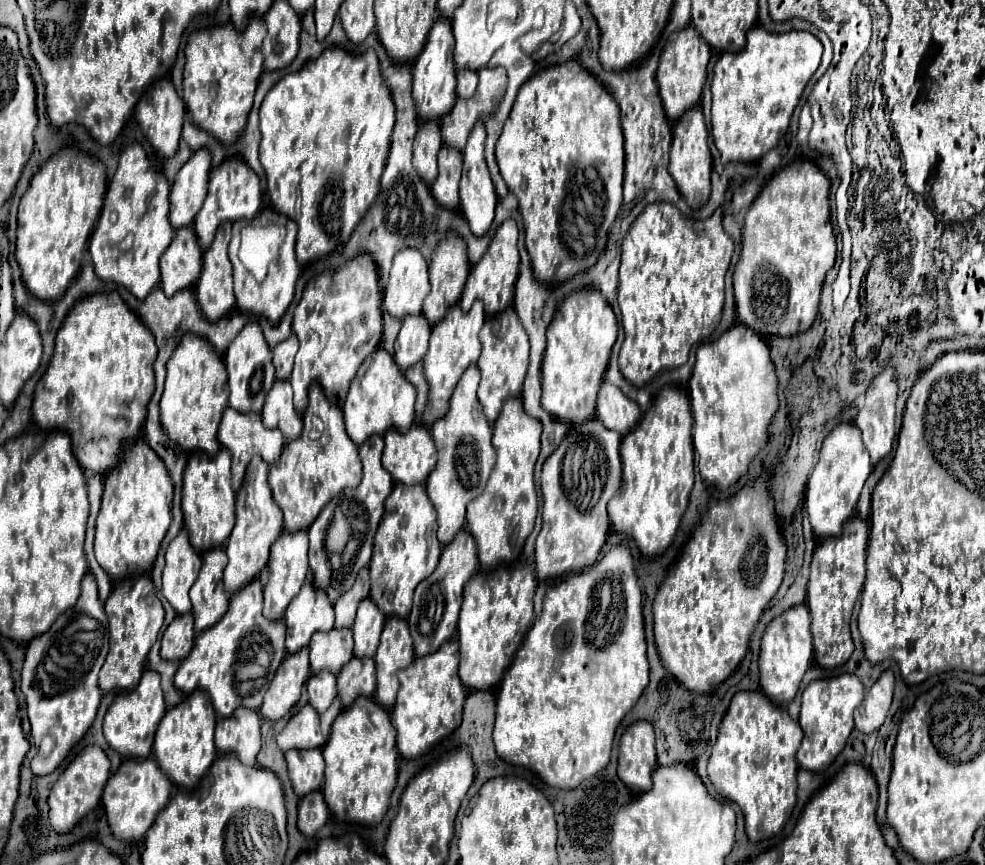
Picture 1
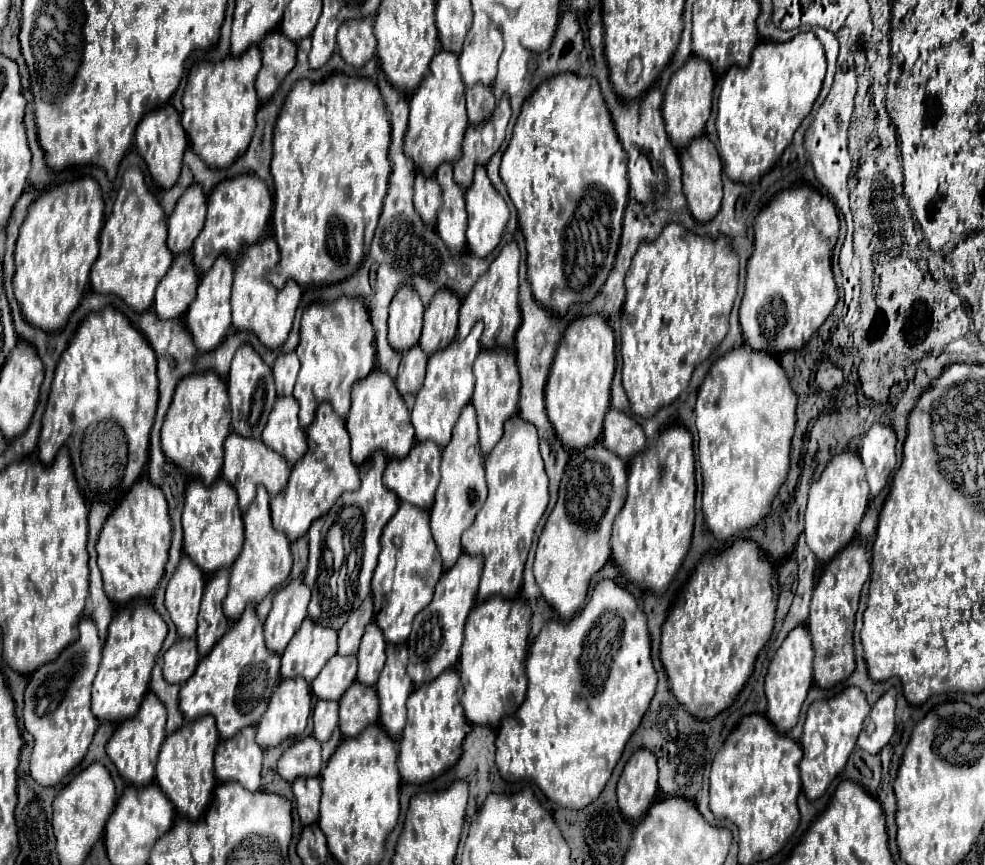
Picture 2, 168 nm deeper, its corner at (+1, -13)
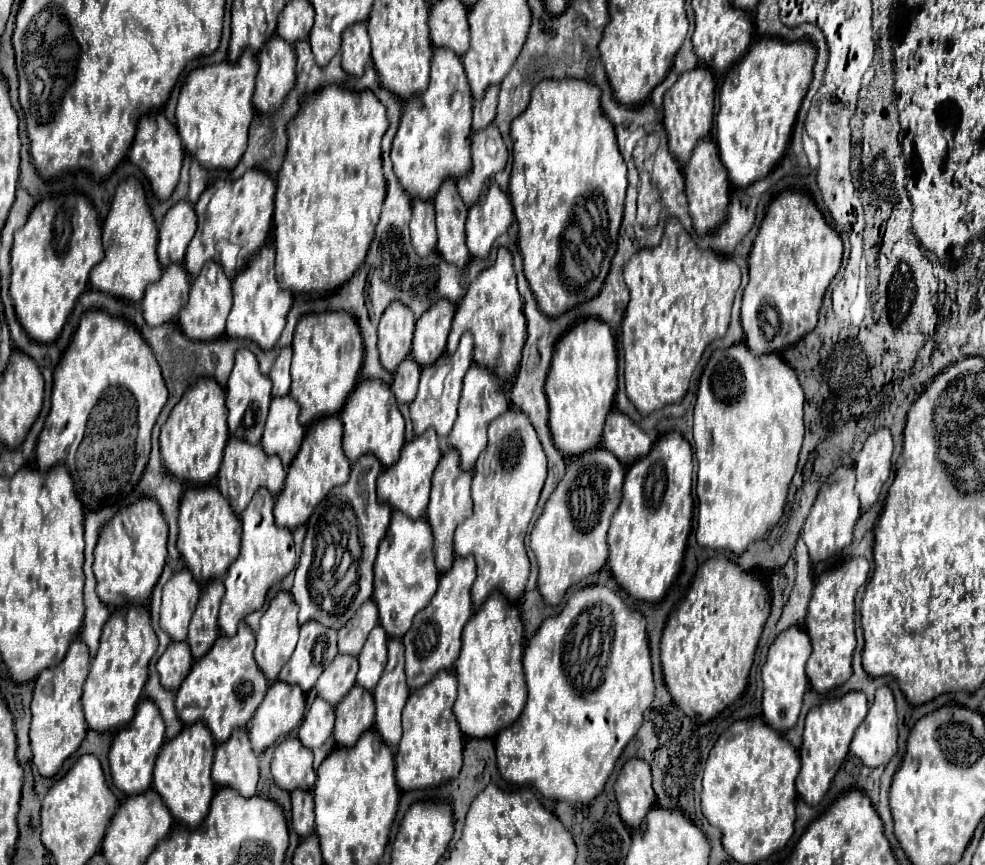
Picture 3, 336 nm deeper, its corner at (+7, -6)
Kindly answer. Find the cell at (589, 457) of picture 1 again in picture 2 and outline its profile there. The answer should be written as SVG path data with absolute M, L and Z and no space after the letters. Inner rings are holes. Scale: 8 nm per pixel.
M600 441L574 453L566 465L556 507L546 519L534 557L536 583L540 585L546 601L560 613L562 619L574 617L586 599L590 579L610 559L612 523L624 507L628 487L626 481L626 463L612 451L606 451Z

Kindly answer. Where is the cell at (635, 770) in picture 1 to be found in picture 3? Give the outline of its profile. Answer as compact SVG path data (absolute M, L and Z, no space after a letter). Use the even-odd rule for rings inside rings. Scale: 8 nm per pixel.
M632 756L618 774L614 794L624 824L628 824L630 828L638 828L656 802L652 790L652 770L648 768L648 762Z

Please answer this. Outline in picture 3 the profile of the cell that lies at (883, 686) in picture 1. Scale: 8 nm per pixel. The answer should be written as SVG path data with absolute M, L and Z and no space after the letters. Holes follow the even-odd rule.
M888 686L876 690L866 720L854 732L850 750L870 768L886 766L896 754L896 702Z

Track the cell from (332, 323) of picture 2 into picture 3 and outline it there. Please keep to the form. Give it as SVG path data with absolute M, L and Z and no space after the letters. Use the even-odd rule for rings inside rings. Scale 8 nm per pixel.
M322 312L312 318L310 314L302 316L294 330L292 350L290 396L300 404L300 424L308 426L318 416L338 414L358 382L364 358L364 342L354 316L350 312Z

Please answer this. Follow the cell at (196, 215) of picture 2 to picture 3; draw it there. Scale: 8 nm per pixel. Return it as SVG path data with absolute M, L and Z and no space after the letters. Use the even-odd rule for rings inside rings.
M188 200L174 204L160 226L158 258L162 266L184 262L186 246L196 232L196 212Z

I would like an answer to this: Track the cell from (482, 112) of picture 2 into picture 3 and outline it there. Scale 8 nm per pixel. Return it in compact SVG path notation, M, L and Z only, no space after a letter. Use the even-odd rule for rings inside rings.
M488 88L482 100L474 100L472 108L472 130L482 130L496 118L496 94L498 88Z

